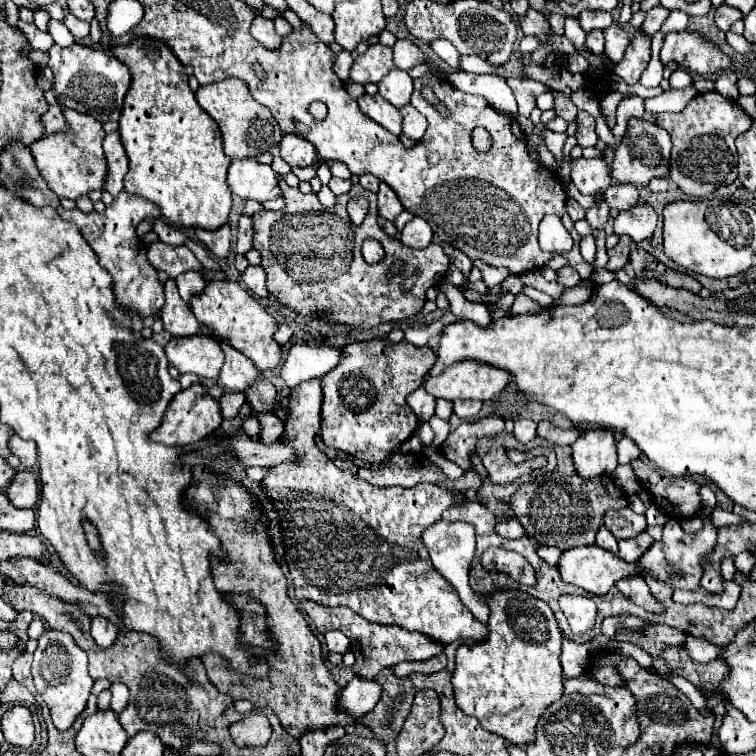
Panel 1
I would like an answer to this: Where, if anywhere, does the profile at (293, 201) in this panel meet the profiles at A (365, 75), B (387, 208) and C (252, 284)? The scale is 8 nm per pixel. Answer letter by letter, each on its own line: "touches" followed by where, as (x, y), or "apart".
A: apart
B: touches (376, 204)
C: touches (267, 280)

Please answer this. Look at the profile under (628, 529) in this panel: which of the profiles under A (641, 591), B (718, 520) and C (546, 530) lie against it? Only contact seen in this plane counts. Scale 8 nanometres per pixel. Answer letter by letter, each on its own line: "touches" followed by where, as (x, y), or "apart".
A: apart
B: apart
C: touches (613, 509)

